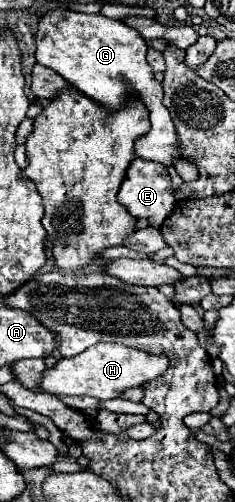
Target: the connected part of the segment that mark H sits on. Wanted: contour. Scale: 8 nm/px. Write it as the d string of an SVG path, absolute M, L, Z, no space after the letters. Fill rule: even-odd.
M96 344L78 356L62 358L56 368L46 368L42 390L58 396L92 396L98 400L120 398L128 388L142 388L146 382L156 380L170 366L166 354L148 354L122 344Z

